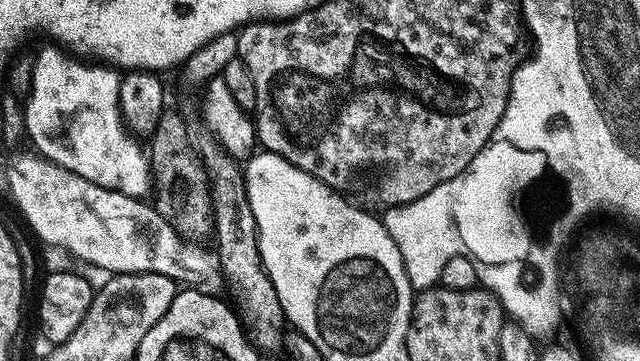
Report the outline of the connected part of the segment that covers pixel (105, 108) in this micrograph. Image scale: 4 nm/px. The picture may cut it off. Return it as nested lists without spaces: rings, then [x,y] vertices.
[[[45,46],[49,47],[38,53],[37,64],[33,67],[33,84],[29,87],[29,100],[25,99],[23,103],[28,142],[33,142],[36,146],[34,148],[44,158],[58,163],[63,169],[79,177],[86,177],[87,181],[95,185],[136,199],[148,196],[151,191],[150,160],[146,152],[145,155],[141,152],[140,145],[131,139],[133,137],[121,121],[119,89],[122,76],[108,65],[90,65],[66,53],[60,46]]]

